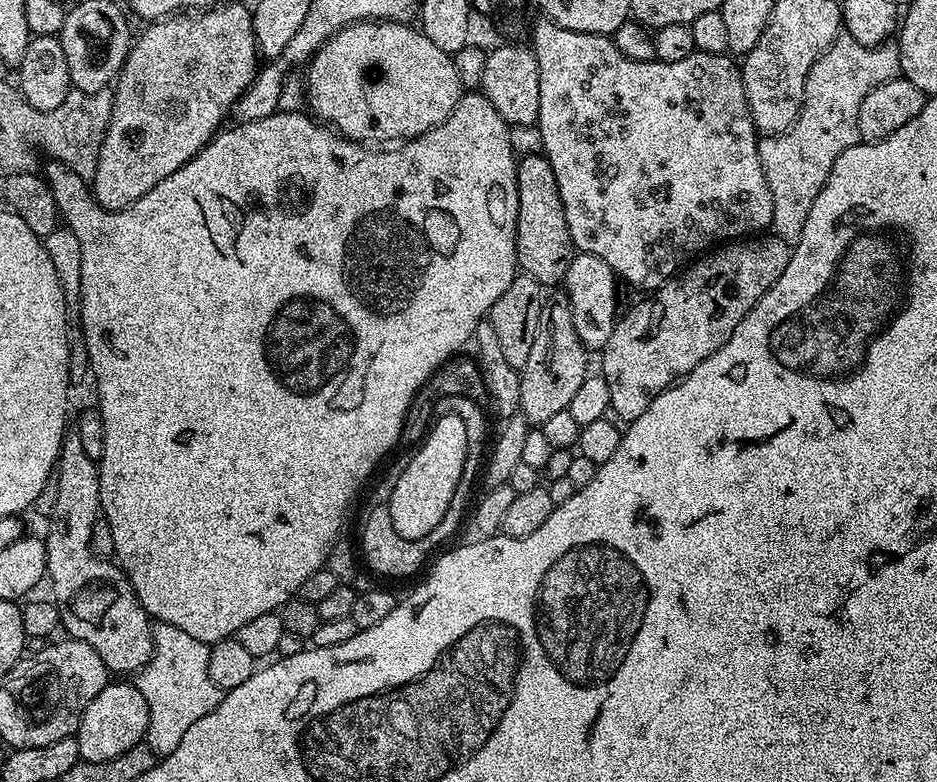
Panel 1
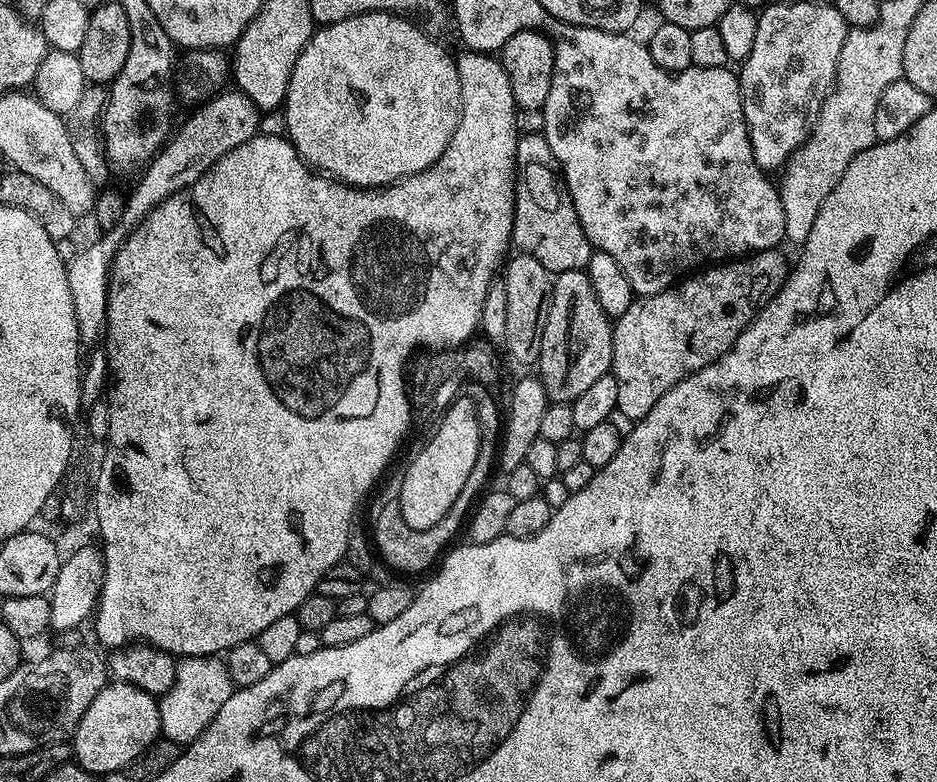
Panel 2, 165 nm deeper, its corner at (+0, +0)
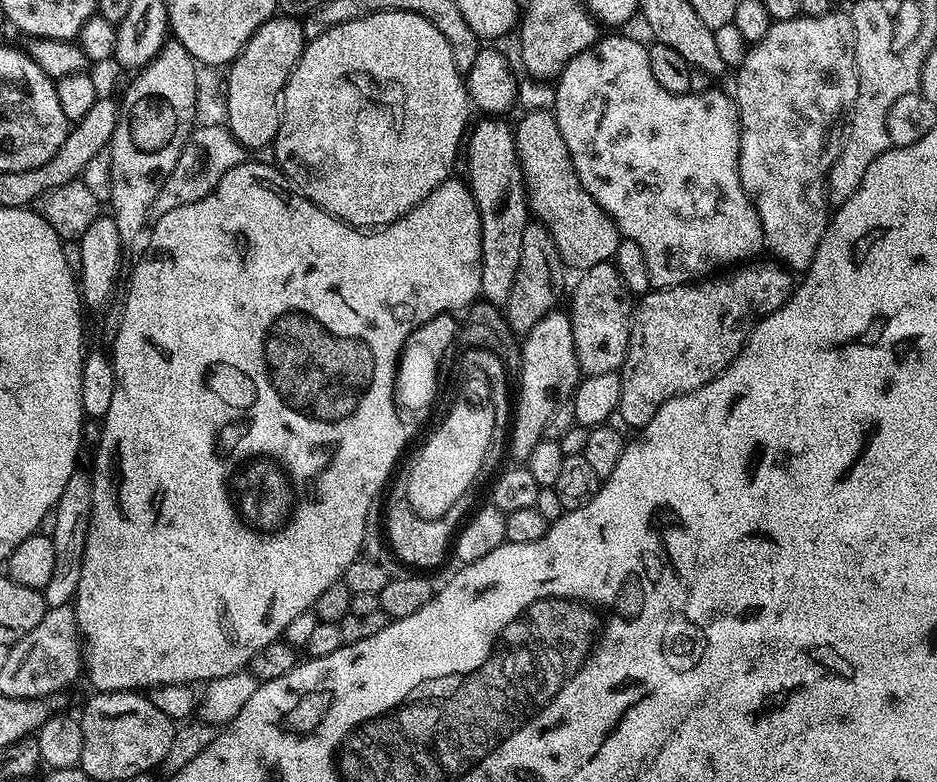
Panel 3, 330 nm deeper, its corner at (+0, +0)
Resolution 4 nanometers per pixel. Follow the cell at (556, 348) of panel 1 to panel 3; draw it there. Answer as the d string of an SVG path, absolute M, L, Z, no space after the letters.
M615 263L590 266L579 276L580 281L572 288L572 305L566 308L572 323L578 366L584 376L617 371L624 363L632 329L634 304L629 299L630 293L621 282Z

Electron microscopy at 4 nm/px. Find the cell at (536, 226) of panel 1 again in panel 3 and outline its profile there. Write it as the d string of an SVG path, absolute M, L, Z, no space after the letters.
M524 112L521 117L521 120L514 124L514 135L516 153L524 175L524 191L528 194L529 213L544 225L550 238L554 238L554 246L558 250L561 261L569 269L583 270L590 266L609 263L615 257L620 245L622 239L620 231L617 230L614 221L602 210L602 206L598 206L598 202L594 202L594 198L586 194L574 170L570 150L566 150L566 142L563 141L562 134L558 130L555 115L552 112Z

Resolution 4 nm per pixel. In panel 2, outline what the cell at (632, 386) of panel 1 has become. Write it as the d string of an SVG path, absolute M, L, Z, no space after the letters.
M780 250L753 252L719 266L705 267L699 273L700 280L688 278L667 288L665 292L653 296L636 296L629 309L615 317L612 325L614 350L610 375L618 382L616 410L622 411L632 421L641 420L643 416L650 414L650 410L654 410L654 402L658 402L658 398L662 398L666 390L729 352L737 338L752 323L752 318L761 305L775 298L778 290L782 290L788 280L790 260L782 253Z

